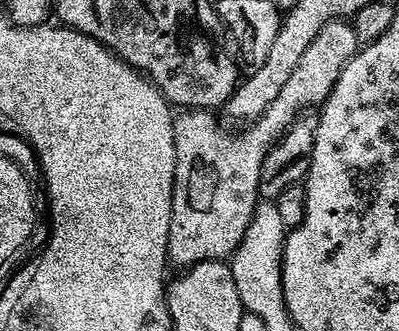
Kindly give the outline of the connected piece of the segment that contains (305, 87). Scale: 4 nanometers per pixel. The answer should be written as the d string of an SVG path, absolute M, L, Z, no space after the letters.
M342 18L327 22L323 30L307 46L303 58L299 58L299 66L295 66L291 78L279 90L275 102L267 106L263 115L257 117L236 136L228 132L214 113L209 110L185 110L174 119L173 137L175 138L175 182L173 183L173 205L171 206L171 230L169 231L169 258L170 265L178 264L178 269L190 268L204 260L225 260L232 257L233 252L243 242L247 234L247 226L253 217L255 206L259 202L257 183L259 170L263 166L263 160L270 148L290 126L296 116L306 110L316 109L324 104L325 99L331 94L343 66L359 51L359 45L355 38L355 30L348 19Z

